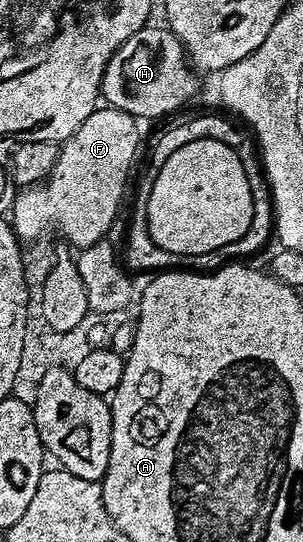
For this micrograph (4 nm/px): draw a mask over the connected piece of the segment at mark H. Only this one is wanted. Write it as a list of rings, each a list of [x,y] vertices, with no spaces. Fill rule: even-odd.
[[[166,25],[144,26],[110,57],[100,93],[107,106],[130,113],[138,121],[160,119],[196,95],[201,76],[190,66],[184,44]]]

